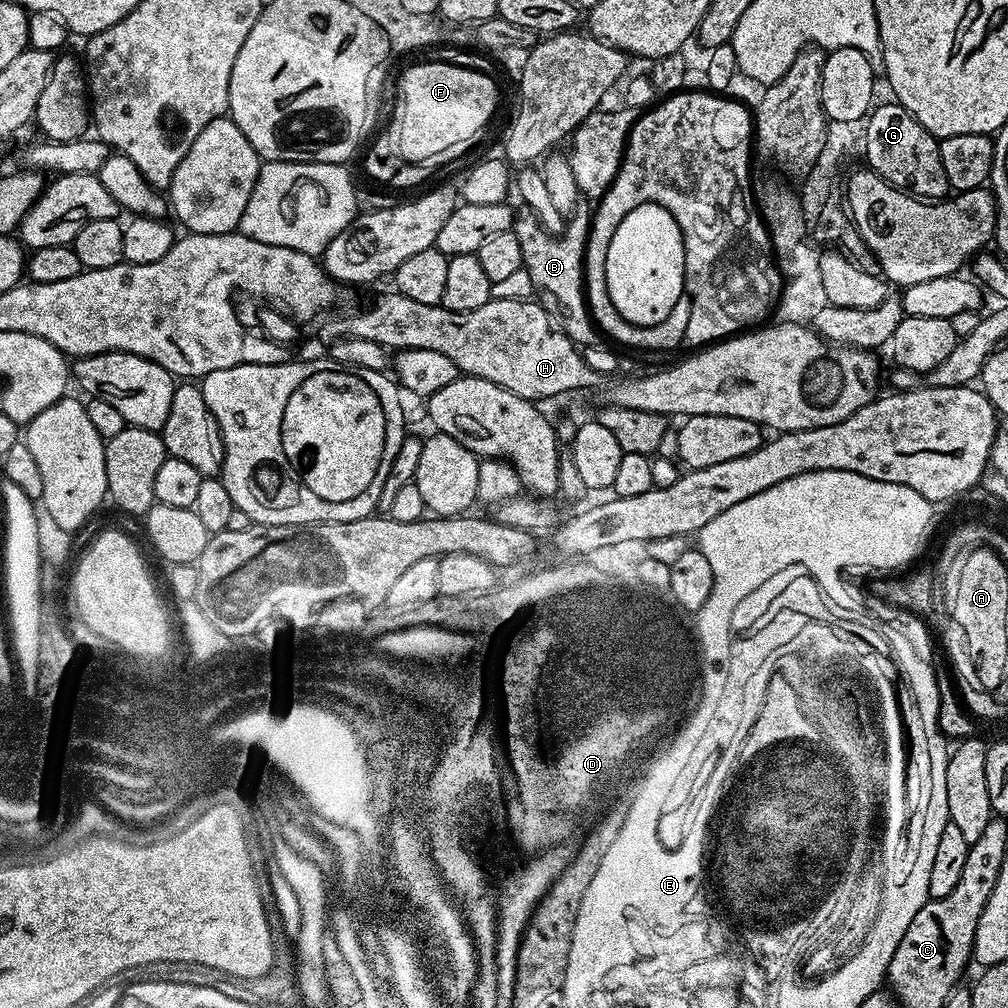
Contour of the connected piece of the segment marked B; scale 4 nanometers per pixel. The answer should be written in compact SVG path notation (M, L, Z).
M580 198L566 221L567 228L563 235L551 236L540 225L531 209L524 206L515 213L514 231L518 234L518 242L522 242L523 267L530 274L538 302L576 345L595 345L598 329L589 312L588 301L585 299L585 281L582 279L585 275L585 253L590 235L589 201Z

